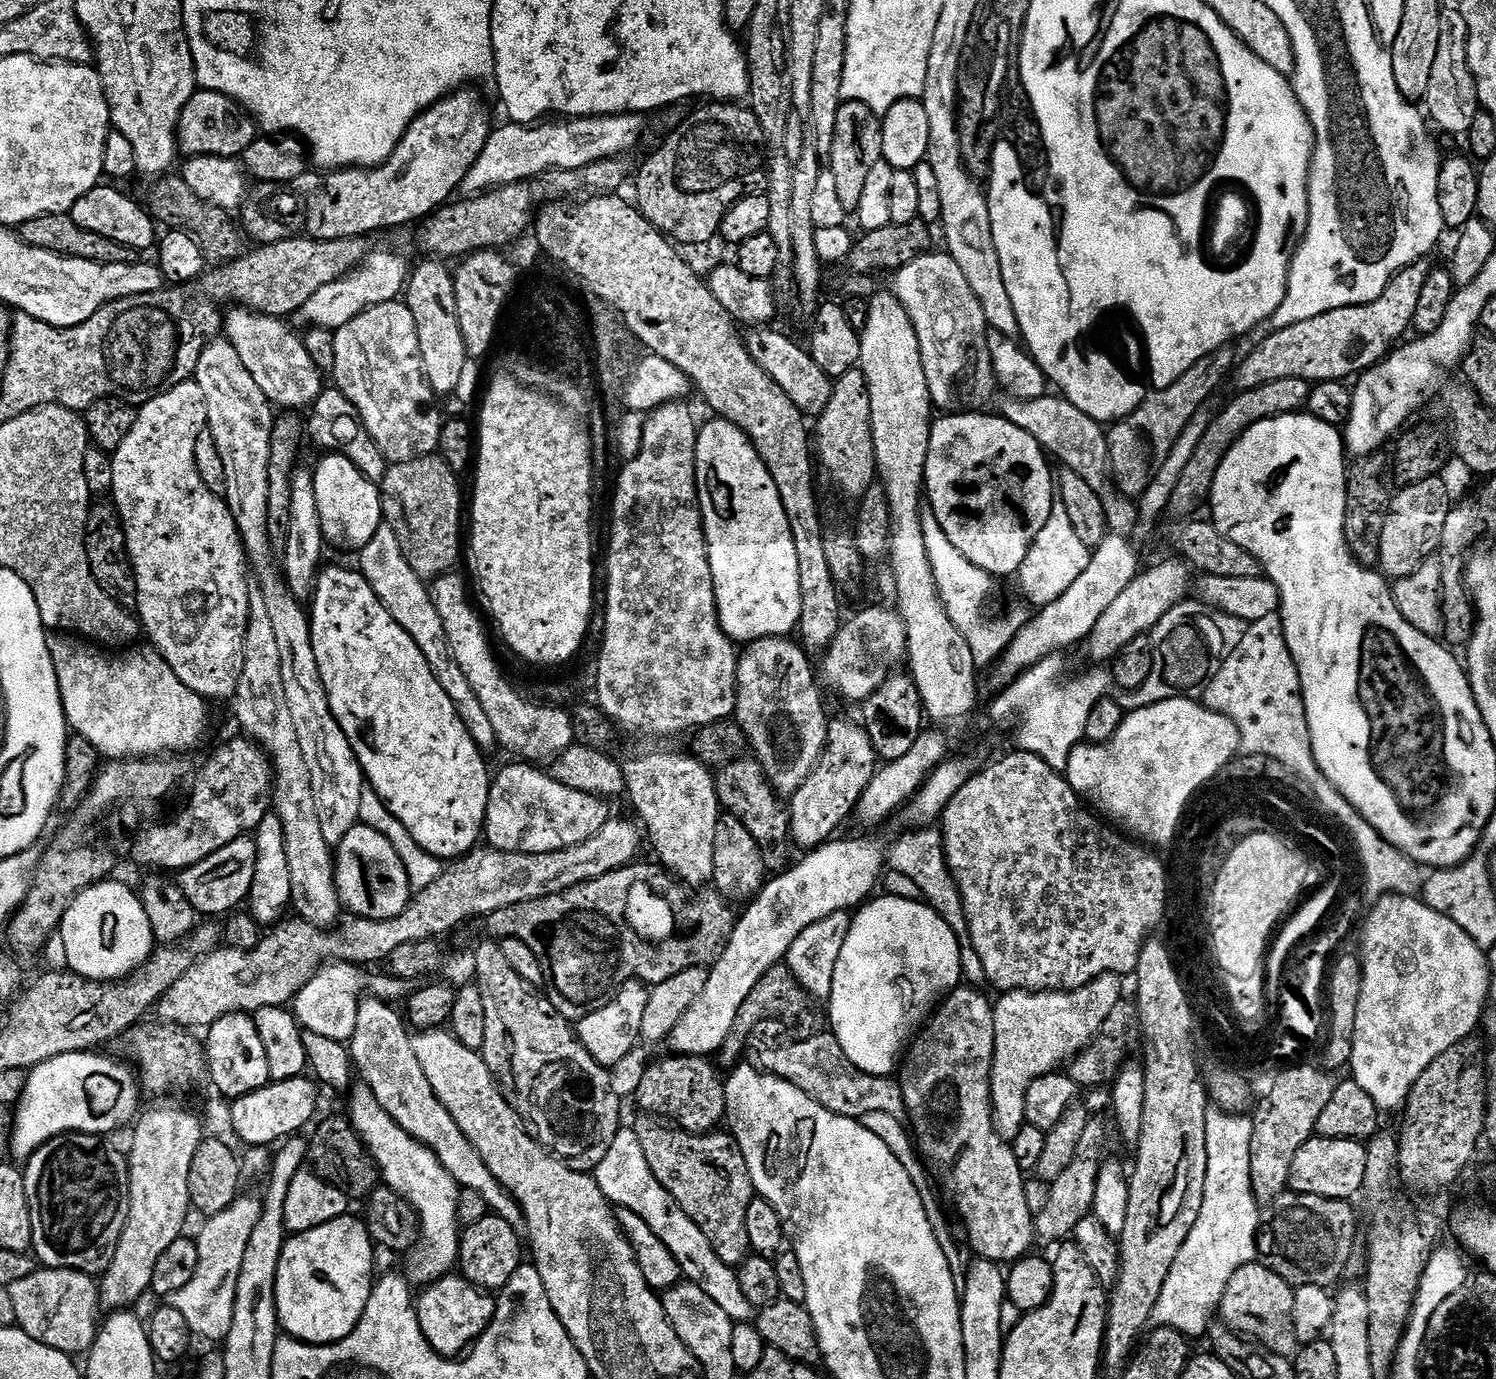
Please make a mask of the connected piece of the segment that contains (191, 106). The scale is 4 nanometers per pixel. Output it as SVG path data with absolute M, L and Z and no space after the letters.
M198 90L186 102L176 127L176 147L181 157L231 156L243 157L246 146L258 139L258 125L235 100L221 92Z

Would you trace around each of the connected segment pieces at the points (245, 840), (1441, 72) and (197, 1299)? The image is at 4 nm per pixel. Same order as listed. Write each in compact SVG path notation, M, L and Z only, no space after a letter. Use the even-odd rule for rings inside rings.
M251 835L240 836L230 846L222 846L210 858L190 866L179 873L178 883L182 894L190 898L190 906L201 916L227 917L235 913L247 901L250 886L254 886L254 864L258 862L258 850Z
M1445 7L1442 11L1442 27L1438 37L1438 58L1434 58L1434 71L1430 74L1430 90L1426 97L1427 115L1431 123L1449 132L1452 136L1463 137L1470 130L1478 111L1476 80L1468 65L1468 31L1466 18L1462 18L1459 7Z
M247 1194L241 1195L226 1210L216 1216L209 1216L203 1222L204 1229L195 1237L198 1246L198 1274L190 1278L187 1286L182 1286L170 1297L171 1307L177 1308L186 1322L190 1322L193 1337L223 1342L228 1339L230 1326L234 1322L234 1302L238 1294L238 1274L242 1274L242 1258L250 1243L250 1234L258 1226L263 1203Z

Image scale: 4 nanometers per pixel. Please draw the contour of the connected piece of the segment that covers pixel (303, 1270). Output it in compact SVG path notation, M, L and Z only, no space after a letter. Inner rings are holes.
M349 1214L342 1218L334 1218L334 1222L326 1222L326 1226L289 1235L284 1241L276 1279L276 1316L280 1320L280 1328L294 1340L302 1340L305 1344L313 1346L339 1344L356 1329L370 1302L374 1283L374 1241L368 1233L367 1223L363 1219L355 1220L354 1216Z

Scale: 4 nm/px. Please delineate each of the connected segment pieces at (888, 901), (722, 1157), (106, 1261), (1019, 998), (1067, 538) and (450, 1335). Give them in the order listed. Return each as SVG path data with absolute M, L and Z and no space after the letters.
M887 894L877 895L875 898L869 899L852 916L852 925L846 934L846 942L842 942L842 950L838 954L838 966L834 966L834 986L826 1001L828 1020L832 1023L831 1035L835 1036L836 1041L842 1046L846 1058L850 1058L850 1062L854 1062L854 1066L858 1066L858 1070L871 1076L891 1077L901 1067L902 1057L913 1037L925 1027L926 1021L936 1011L941 1001L947 998L955 988L961 987L963 975L958 938L954 934L954 930L950 930L950 926L946 926L946 922L942 922L942 918L934 909L929 908L927 903L920 900L907 900Z
M647 1114L637 1115L632 1124L631 1135L642 1146L642 1153L650 1164L654 1176L677 1200L693 1220L694 1225L706 1234L710 1246L714 1246L714 1254L722 1262L738 1266L750 1254L750 1234L746 1230L746 1210L750 1210L750 1202L754 1198L754 1189L750 1170L746 1166L746 1158L738 1146L738 1142L727 1131L713 1130L707 1134L686 1132L679 1126L669 1126L659 1119Z
M82 1132L59 1136L46 1142L23 1165L32 1219L31 1251L43 1267L102 1274L110 1266L130 1214L130 1186L125 1153L111 1148L106 1141L104 1136L90 1136Z
M1115 974L1100 976L1086 986L1073 992L1005 992L994 1004L994 1034L996 1046L992 1059L992 1121L1002 1139L1011 1142L1026 1123L1026 1096L1033 1082L1063 1069L1071 1060L1087 1048L1092 1039L1100 1033L1100 1027L1110 1010L1122 999L1121 977Z
M1059 498L1053 499L1050 518L1046 518L1046 526L1034 538L1030 546L1030 554L1026 554L1026 562L1022 562L1018 573L1020 588L1024 596L1033 604L1033 609L1039 610L1052 602L1056 602L1070 586L1078 581L1087 564L1092 561L1092 552L1082 546L1078 534L1074 531L1074 522L1066 515L1066 506L1062 506Z
M460 1274L443 1276L421 1292L424 1293L421 1296L419 1293L414 1300L418 1326L422 1326L426 1342L430 1342L432 1349L445 1360L463 1357L482 1338L482 1334L486 1334L496 1313L497 1297L491 1291L465 1280Z

